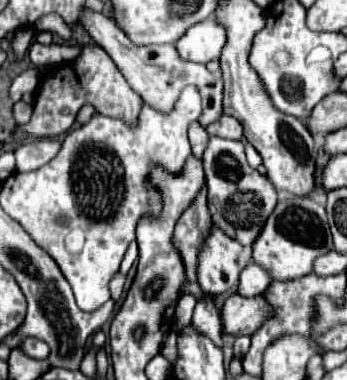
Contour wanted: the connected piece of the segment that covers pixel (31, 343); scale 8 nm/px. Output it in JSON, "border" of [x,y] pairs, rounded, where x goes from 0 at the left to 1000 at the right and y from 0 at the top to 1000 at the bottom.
{"border":[[[78,889],[61,905],[61,916],[72,932],[84,932],[89,942],[107,942],[107,947],[130,947],[141,937],[141,911],[130,900],[112,900],[107,889]]]}

